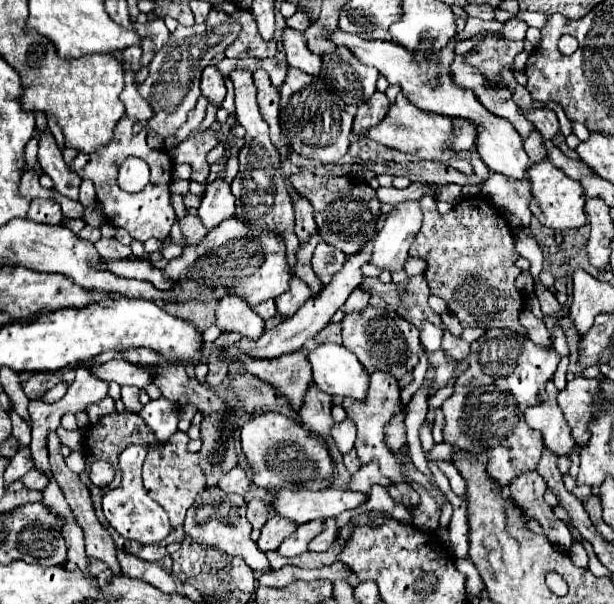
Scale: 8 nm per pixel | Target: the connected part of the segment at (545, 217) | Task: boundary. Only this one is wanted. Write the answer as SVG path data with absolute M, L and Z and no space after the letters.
M547 159L531 165L527 173L531 181L531 193L533 193L529 209L539 219L541 225L549 229L557 229L557 231L567 231L567 229L583 227L587 223L587 213L583 209L585 195L583 195L581 185L577 185L577 181L569 179L563 171L555 169Z

